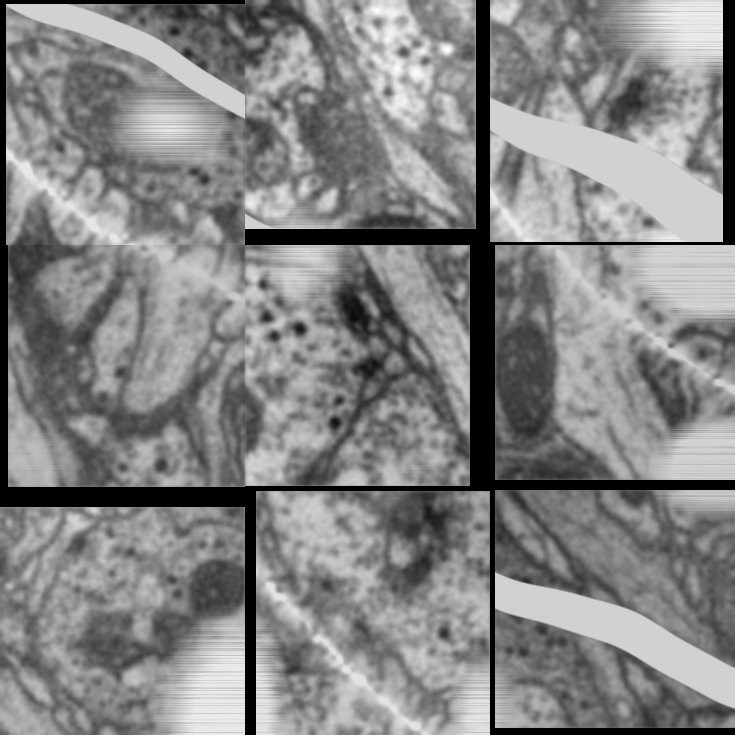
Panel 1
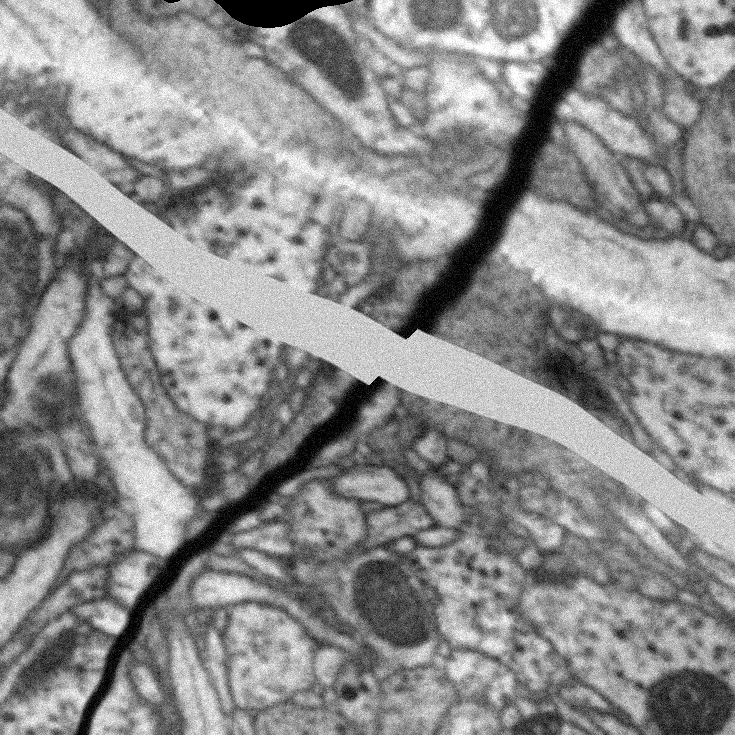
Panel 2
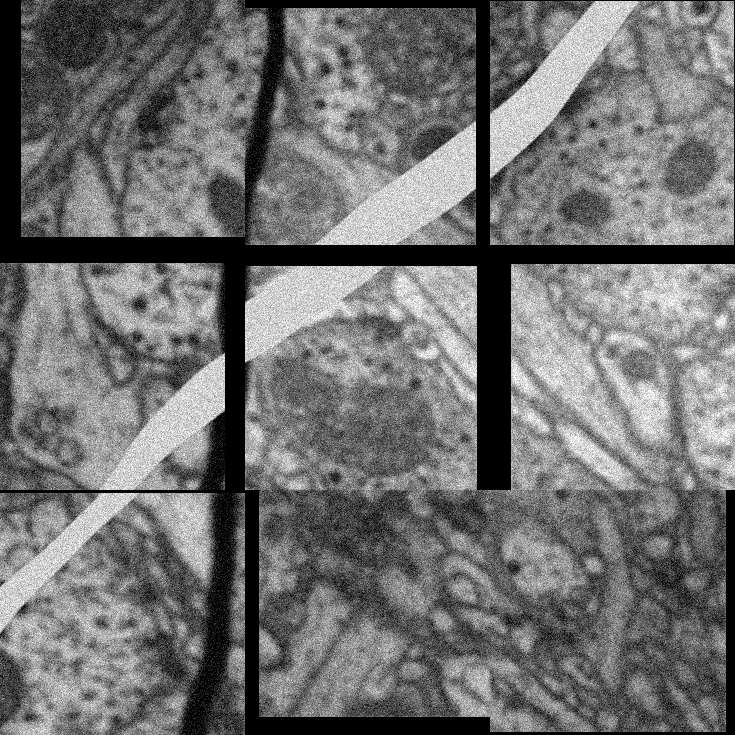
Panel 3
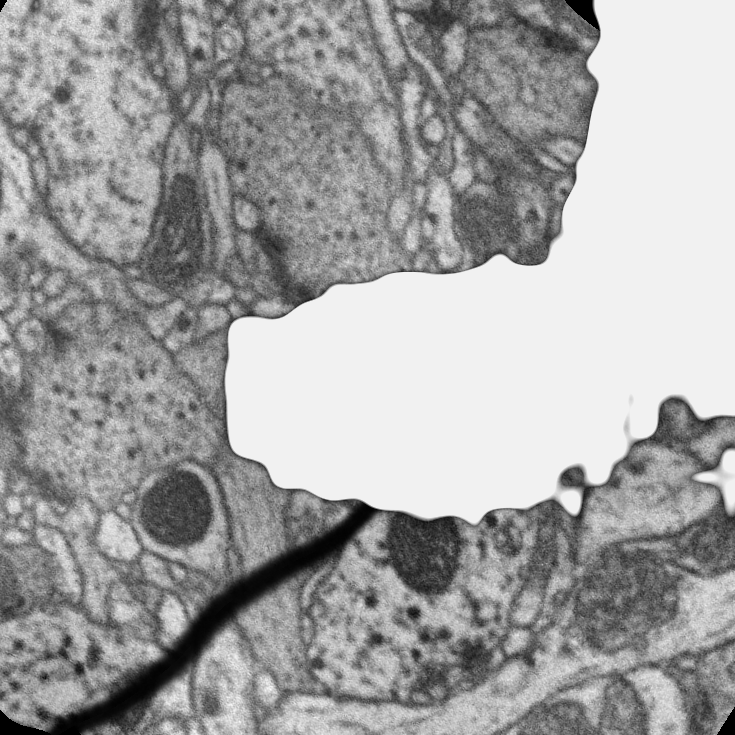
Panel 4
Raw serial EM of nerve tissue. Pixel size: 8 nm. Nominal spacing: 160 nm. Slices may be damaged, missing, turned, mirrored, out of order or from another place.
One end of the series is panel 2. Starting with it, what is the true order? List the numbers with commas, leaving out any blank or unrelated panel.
2, 4, 3, 1

